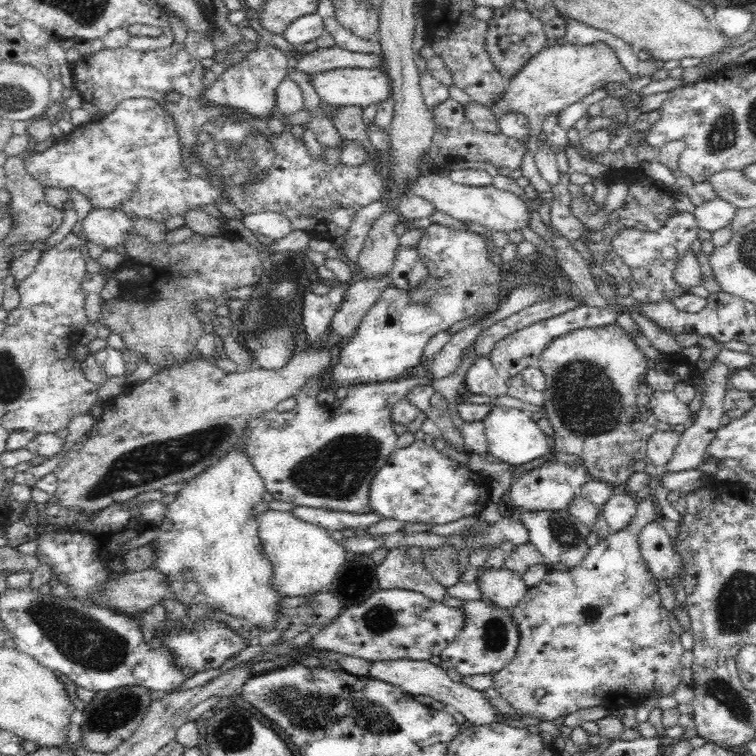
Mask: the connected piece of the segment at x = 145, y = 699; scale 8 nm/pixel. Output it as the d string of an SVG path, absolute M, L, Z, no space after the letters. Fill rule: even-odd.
M124 686L112 689L104 698L95 696L89 703L86 703L83 710L85 720L82 722L81 744L86 751L92 753L113 752L122 742L125 742L142 722L151 706L152 700L149 697L149 689L143 686Z

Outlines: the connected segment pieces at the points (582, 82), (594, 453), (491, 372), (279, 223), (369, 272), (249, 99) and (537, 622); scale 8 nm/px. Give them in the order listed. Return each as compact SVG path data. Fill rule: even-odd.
M594 42L584 46L570 43L546 46L524 65L514 78L510 78L504 92L493 101L492 110L497 116L510 111L528 117L530 125L528 150L522 158L520 169L522 176L527 177L539 193L551 191L551 185L542 178L534 160L544 117L551 114L558 115L567 106L572 106L585 96L604 88L604 84L608 82L628 83L631 78L632 75L624 69L614 50L604 42Z
M607 325L600 326L598 328L584 328L580 330L574 330L562 337L556 338L549 346L540 354L539 368L545 374L546 389L542 394L545 396L544 415L547 415L551 426L555 430L555 434L552 438L553 446L555 450L560 452L566 452L566 454L574 454L579 456L583 460L583 464L589 472L589 476L597 481L607 482L613 486L616 490L620 489L628 478L634 474L635 462L642 460L647 456L647 442L650 435L656 432L656 423L658 422L656 415L652 413L649 406L650 398L655 392L645 380L646 372L648 372L648 366L646 365L646 356L644 351L638 349L637 345L633 342L632 335L624 331L619 325Z
M489 357L476 358L465 373L467 395L486 395L492 398L507 395L507 381L501 377Z
M255 212L241 219L253 233L268 236L275 241L288 236L293 231L291 220L279 212Z
M390 201L387 211L384 211L372 223L362 247L362 252L358 255L358 270L364 276L364 280L372 280L372 278L380 278L380 276L391 276L393 261L400 245L398 235L394 231L394 226L399 223L398 212L392 211L393 207L395 207L395 203Z
M268 44L258 45L258 48L254 49L246 54L242 62L228 67L212 86L205 87L201 94L201 100L204 104L237 108L260 120L267 121L272 116L280 118L277 116L276 90L280 82L287 76L289 58L278 48Z
M647 490L640 497L637 503L637 511L632 518L632 522L626 526L625 530L611 533L604 539L600 540L594 547L589 548L588 554L584 556L584 560L566 570L564 572L556 570L548 570L542 581L537 586L528 588L526 594L520 598L520 602L511 608L511 617L516 623L520 633L520 640L514 658L502 670L493 674L493 688L497 690L502 698L515 708L521 714L528 714L530 717L538 718L538 720L548 720L552 722L559 716L566 716L577 710L585 708L601 707L611 712L619 706L636 705L646 698L658 695L658 698L672 695L676 686L680 684L682 665L680 665L680 656L684 654L684 647L678 637L670 627L668 621L668 611L662 605L662 598L658 593L658 586L654 583L654 575L648 571L648 565L642 558L640 553L639 532L649 522L656 521L659 513L655 497Z

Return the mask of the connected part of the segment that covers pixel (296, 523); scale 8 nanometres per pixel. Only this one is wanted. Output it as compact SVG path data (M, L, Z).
M268 509L260 512L256 519L262 550L273 566L271 587L279 596L307 597L330 590L336 570L342 568L346 558L344 547L333 540L328 530L302 522L288 511Z

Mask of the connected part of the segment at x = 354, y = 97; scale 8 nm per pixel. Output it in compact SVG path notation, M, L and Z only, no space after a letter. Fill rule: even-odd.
M336 68L310 74L309 79L321 100L335 106L361 106L364 109L370 104L382 104L393 94L390 75L376 68Z

